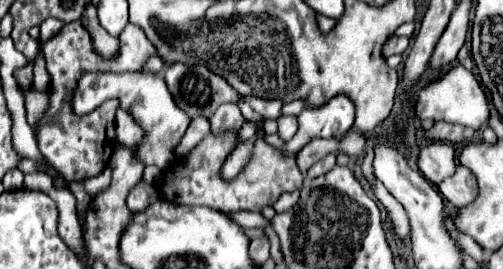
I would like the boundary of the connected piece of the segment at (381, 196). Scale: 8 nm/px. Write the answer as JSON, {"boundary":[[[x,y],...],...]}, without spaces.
{"boundary":[[[376,180],[376,186],[374,186],[374,194],[384,204],[384,208],[388,210],[388,214],[394,222],[394,228],[396,228],[396,236],[406,240],[410,236],[410,222],[408,222],[408,216],[406,216],[402,204],[378,180]]]}

